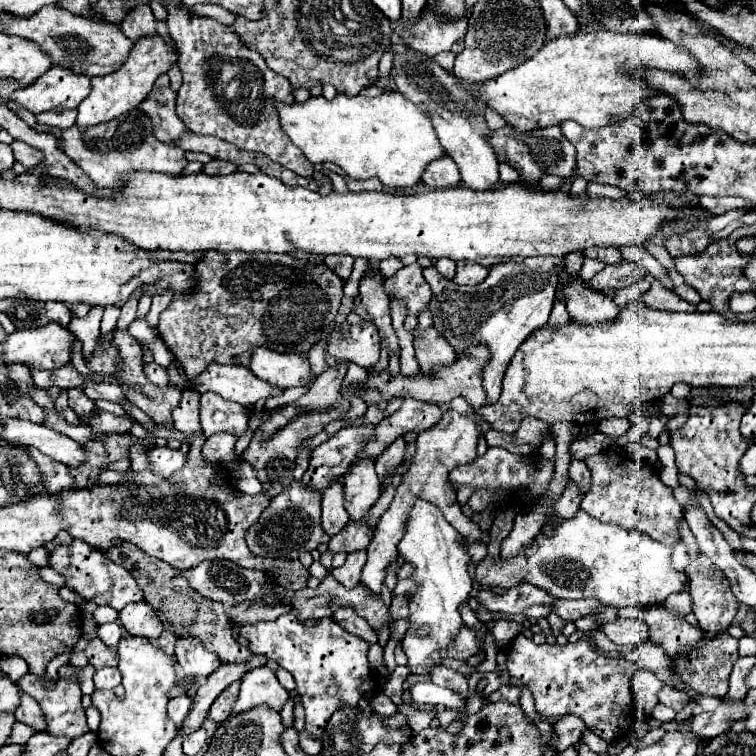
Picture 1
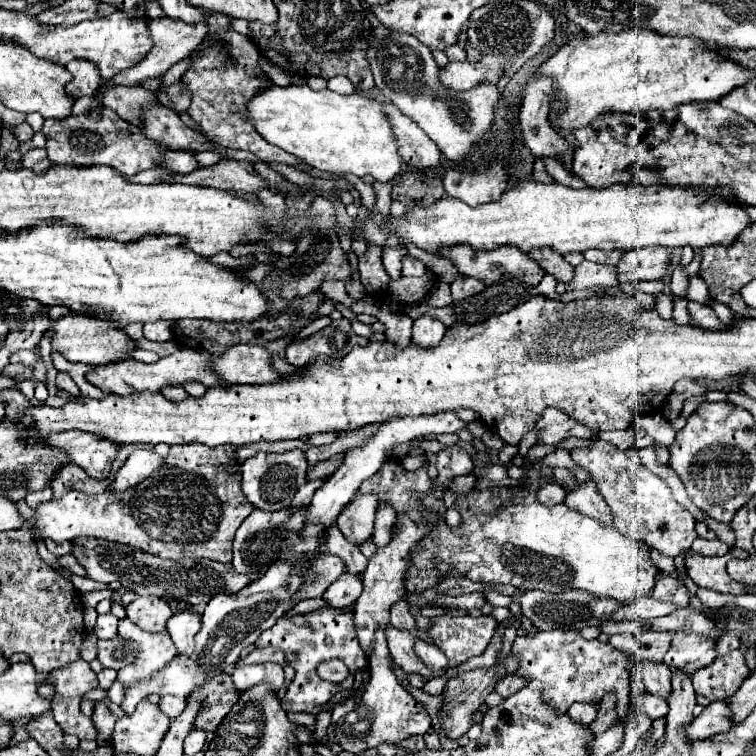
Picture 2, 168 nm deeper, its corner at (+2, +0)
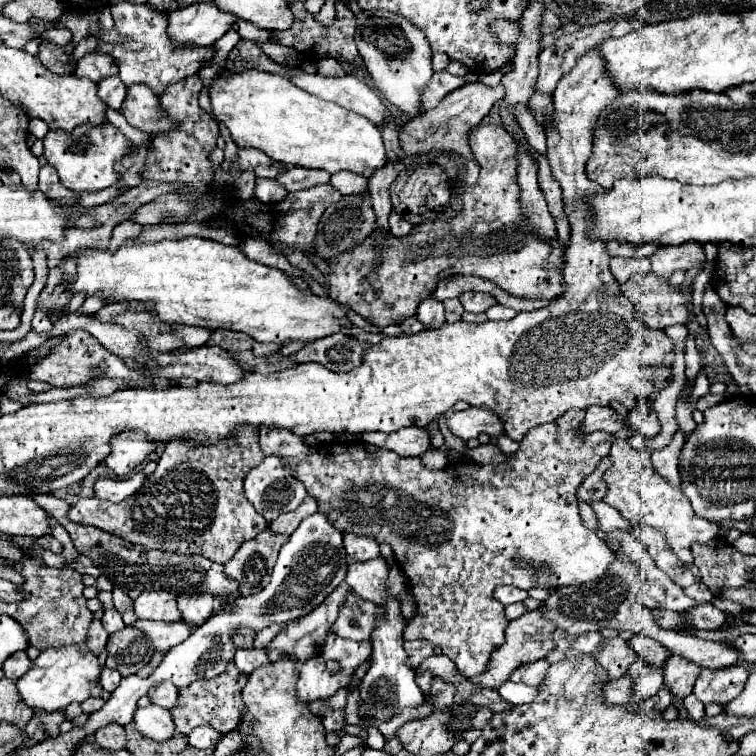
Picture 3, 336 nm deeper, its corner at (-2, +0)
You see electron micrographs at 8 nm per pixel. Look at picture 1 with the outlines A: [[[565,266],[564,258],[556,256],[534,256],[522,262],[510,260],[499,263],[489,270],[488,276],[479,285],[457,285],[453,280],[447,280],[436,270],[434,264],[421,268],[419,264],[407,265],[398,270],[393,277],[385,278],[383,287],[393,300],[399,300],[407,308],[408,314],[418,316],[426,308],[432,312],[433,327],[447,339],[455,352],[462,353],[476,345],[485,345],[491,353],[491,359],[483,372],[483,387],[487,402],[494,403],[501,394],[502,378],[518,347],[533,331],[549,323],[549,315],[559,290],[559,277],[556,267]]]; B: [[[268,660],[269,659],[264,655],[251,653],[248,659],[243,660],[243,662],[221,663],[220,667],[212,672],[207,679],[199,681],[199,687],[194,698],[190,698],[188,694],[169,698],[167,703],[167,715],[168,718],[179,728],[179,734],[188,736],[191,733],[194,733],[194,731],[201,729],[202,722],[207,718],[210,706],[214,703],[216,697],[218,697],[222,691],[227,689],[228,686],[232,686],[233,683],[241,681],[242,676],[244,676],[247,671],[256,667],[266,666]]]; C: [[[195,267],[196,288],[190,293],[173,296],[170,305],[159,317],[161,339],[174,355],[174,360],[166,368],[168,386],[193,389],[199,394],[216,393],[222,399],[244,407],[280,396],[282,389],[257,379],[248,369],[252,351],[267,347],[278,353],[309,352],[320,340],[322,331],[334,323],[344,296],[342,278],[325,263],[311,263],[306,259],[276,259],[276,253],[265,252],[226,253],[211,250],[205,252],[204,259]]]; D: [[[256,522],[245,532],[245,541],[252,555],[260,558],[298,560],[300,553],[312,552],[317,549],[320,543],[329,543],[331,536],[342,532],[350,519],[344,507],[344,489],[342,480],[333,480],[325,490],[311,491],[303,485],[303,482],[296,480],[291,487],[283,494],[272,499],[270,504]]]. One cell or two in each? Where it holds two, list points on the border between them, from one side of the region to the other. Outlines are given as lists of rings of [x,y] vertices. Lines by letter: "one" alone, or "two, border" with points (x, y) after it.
A: two, border (422, 268), (421, 275), (431, 291), (427, 307)
B: two, border (193, 698), (191, 706), (179, 728)
C: two, border (174, 359), (191, 379), (196, 377), (212, 362), (246, 366)
D: two, border (322, 492), (320, 524), (331, 535)

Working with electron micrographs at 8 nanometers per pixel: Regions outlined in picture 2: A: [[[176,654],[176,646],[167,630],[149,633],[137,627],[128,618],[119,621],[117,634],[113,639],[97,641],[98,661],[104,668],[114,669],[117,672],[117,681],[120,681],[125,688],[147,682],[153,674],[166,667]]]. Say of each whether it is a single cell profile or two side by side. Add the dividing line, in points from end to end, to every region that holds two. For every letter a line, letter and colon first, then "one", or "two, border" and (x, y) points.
A: two, border (116, 634), (127, 641), (131, 641), (136, 647), (133, 661), (124, 665), (117, 672)

